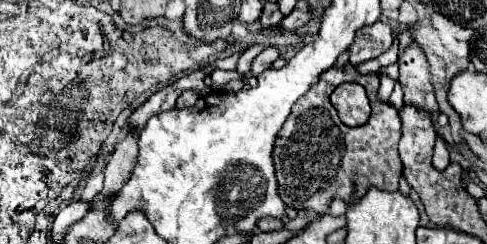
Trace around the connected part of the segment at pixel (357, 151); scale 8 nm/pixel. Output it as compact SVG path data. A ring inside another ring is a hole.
M348 64L344 68L326 70L320 76L320 82L312 84L310 90L292 106L272 152L278 192L286 206L310 208L318 214L326 214L336 196L350 202L356 188L358 192L366 192L372 186L388 192L398 190L402 174L402 162L398 158L398 140L402 136L400 116L390 104L378 102L376 90L378 74L360 74L352 64ZM342 82L358 82L368 92L372 116L370 122L360 128L348 128L342 124L330 104L330 94Z

